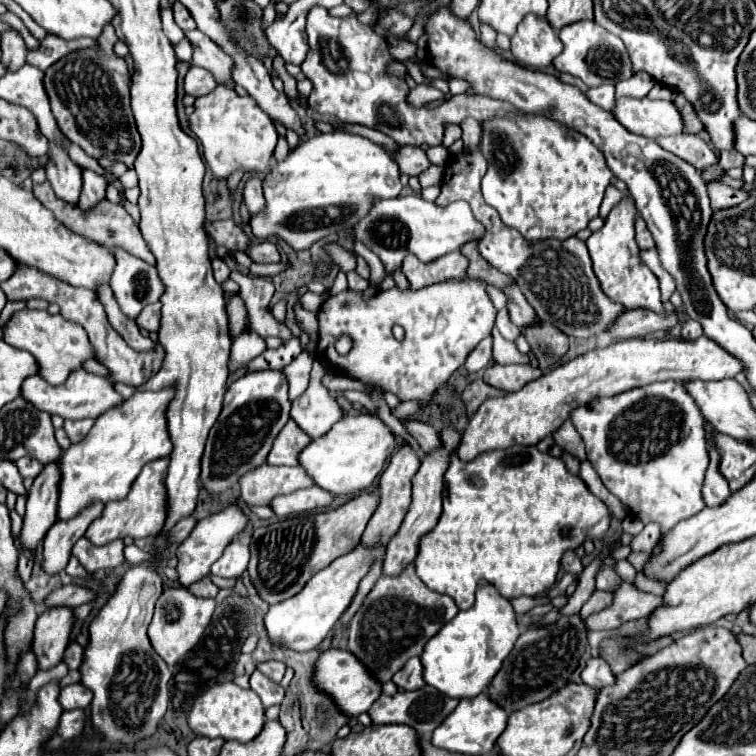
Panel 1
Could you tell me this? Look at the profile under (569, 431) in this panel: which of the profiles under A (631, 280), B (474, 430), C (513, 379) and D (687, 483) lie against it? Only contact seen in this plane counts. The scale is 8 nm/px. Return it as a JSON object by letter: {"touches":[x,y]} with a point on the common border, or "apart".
{"A":"apart","B":{"touches":[560,426]},"C":"apart","D":{"touches":[580,437]}}

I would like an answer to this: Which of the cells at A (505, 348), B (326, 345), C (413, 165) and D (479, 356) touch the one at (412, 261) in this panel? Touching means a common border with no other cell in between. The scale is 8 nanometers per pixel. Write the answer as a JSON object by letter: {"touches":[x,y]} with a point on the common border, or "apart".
{"A":"apart","B":{"touches":[437,283]},"C":"apart","D":"apart"}

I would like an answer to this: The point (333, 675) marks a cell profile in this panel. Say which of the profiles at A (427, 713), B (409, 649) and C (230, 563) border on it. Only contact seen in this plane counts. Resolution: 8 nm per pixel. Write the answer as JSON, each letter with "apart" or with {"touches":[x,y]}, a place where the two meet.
{"A":{"touches":[374,702]},"B":{"touches":[361,664]},"C":"apart"}

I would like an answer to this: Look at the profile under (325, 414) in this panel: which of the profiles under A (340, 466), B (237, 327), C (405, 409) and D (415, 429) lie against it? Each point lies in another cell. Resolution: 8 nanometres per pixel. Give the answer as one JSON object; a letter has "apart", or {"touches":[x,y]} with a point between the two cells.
{"A":{"touches":[328,430]},"B":"apart","C":"apart","D":"apart"}

